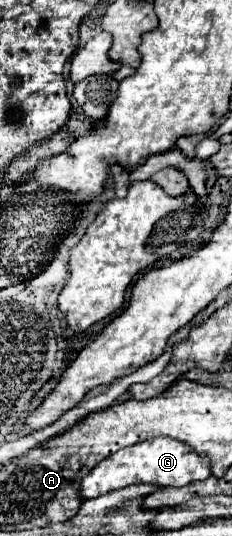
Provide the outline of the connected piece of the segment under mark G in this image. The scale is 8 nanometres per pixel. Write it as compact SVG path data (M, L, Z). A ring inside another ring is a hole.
M154 437L154 439L140 441L132 447L120 449L118 453L100 461L84 477L84 481L80 485L80 495L84 501L96 499L104 493L124 489L134 483L150 483L150 485L158 485L158 487L184 487L192 481L210 477L212 475L210 469L212 469L210 461L206 457L200 457L190 445L186 445L178 439L170 439L170 437Z

